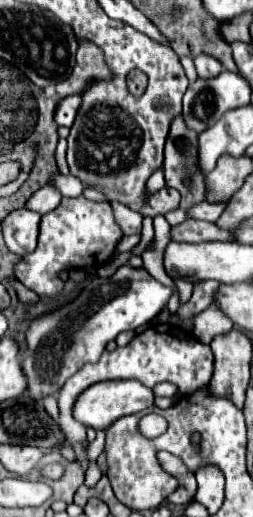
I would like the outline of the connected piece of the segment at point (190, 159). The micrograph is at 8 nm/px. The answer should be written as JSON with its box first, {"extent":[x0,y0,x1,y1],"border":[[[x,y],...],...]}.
{"extent":[163,114,207,226],"border":[[[179,114],[173,124],[171,124],[171,130],[169,130],[169,136],[167,136],[167,142],[165,142],[165,164],[163,164],[163,170],[165,170],[165,180],[167,180],[167,186],[175,188],[179,194],[181,194],[181,204],[177,210],[173,212],[167,212],[165,218],[171,226],[177,226],[181,222],[185,222],[189,216],[187,216],[187,210],[193,208],[195,204],[201,204],[207,200],[207,184],[205,184],[205,174],[201,174],[201,168],[199,168],[199,142],[197,142],[197,132],[193,132],[183,116]]]}

